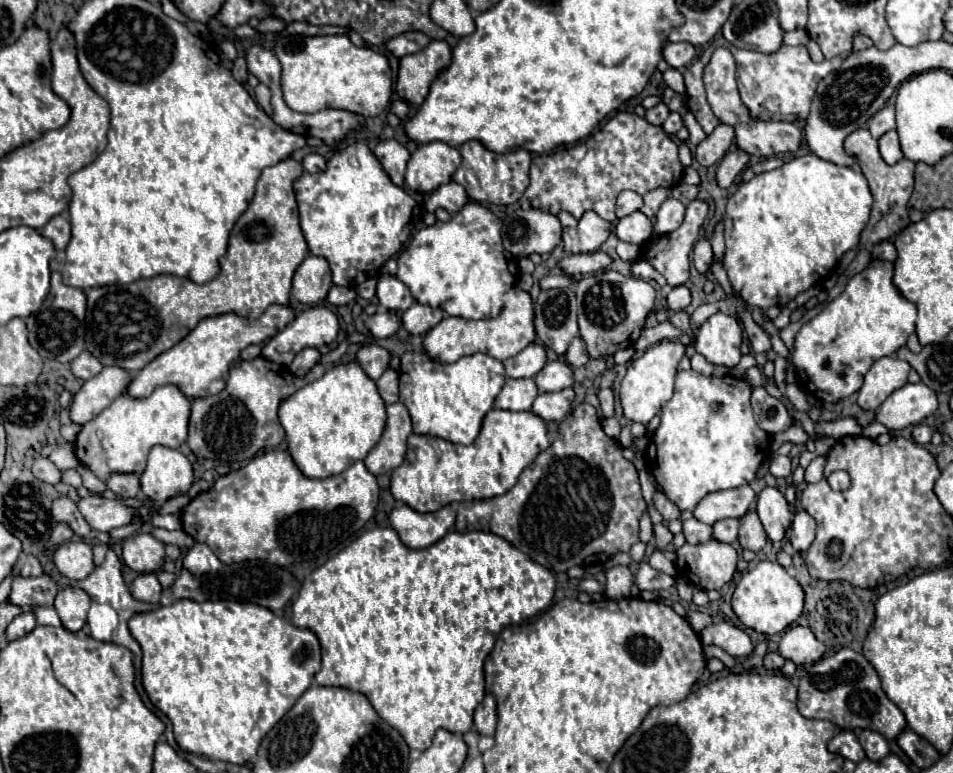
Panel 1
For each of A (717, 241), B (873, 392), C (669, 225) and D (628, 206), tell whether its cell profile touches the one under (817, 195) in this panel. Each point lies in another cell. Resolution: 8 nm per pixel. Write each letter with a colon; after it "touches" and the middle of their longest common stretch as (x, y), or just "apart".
A: touches (724, 240)
B: apart
C: apart
D: apart

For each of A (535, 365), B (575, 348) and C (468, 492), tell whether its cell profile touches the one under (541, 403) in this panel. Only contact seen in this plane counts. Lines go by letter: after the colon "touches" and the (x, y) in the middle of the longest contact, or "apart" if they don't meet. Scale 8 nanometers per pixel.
A: apart
B: apart
C: touches (537, 415)

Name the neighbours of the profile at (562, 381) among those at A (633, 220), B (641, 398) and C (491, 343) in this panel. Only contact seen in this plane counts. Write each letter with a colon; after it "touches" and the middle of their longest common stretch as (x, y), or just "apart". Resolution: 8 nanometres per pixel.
A: apart
B: apart
C: apart

